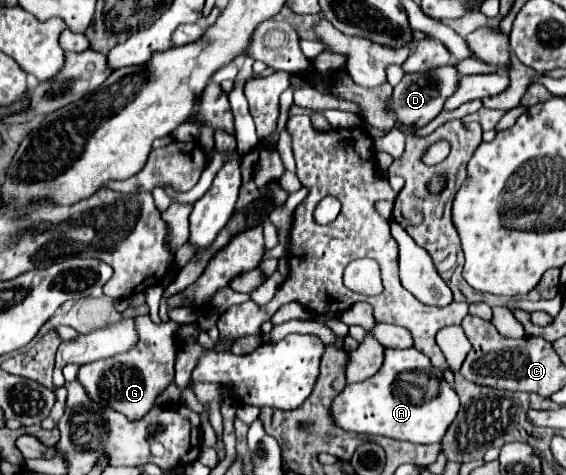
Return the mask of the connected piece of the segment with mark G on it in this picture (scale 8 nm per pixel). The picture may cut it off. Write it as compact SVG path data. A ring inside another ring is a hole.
M145 315L135 317L135 327L139 341L133 349L121 355L113 355L113 359L99 359L87 363L79 369L77 375L79 383L85 387L85 391L89 391L89 399L93 399L93 403L101 403L103 407L121 411L127 419L143 419L155 405L155 399L165 391L165 387L171 385L175 375L175 355L181 347L177 339L181 323L153 323L151 317Z

